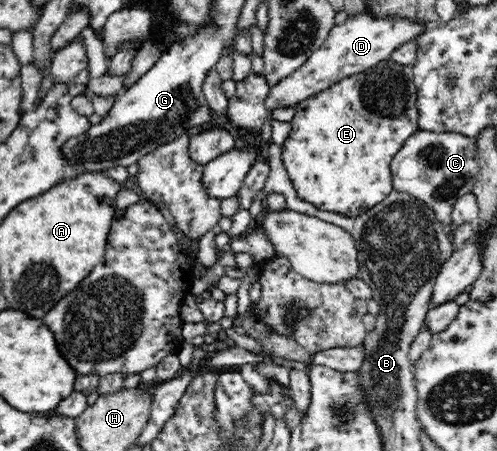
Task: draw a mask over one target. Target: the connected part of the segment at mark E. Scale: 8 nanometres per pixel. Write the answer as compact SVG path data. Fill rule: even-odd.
M383 60L357 75L333 83L329 89L295 106L291 130L282 143L282 162L295 191L317 209L345 217L359 217L381 203L393 189L391 161L408 137L420 129L417 88L412 66Z

